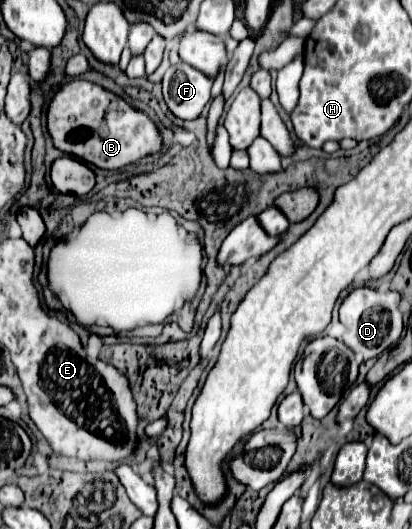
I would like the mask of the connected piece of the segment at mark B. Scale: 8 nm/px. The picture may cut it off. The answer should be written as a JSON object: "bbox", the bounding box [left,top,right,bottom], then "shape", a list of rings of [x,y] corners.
{"bbox":[47,80,161,170],"shape":[[[85,80],[65,82],[51,96],[47,106],[47,132],[51,134],[53,146],[61,152],[107,170],[133,164],[161,148],[157,126],[145,114],[133,110],[105,88]]]}

